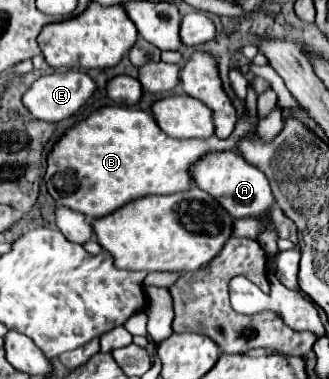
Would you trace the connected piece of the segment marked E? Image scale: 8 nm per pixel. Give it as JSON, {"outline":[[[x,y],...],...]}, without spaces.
{"outline":[[[70,69],[70,71],[50,73],[50,75],[36,79],[34,85],[24,93],[22,101],[36,119],[58,123],[68,117],[74,117],[78,113],[78,109],[88,103],[88,99],[94,95],[94,91],[96,91],[96,83],[92,81],[92,77],[88,73]]]}

